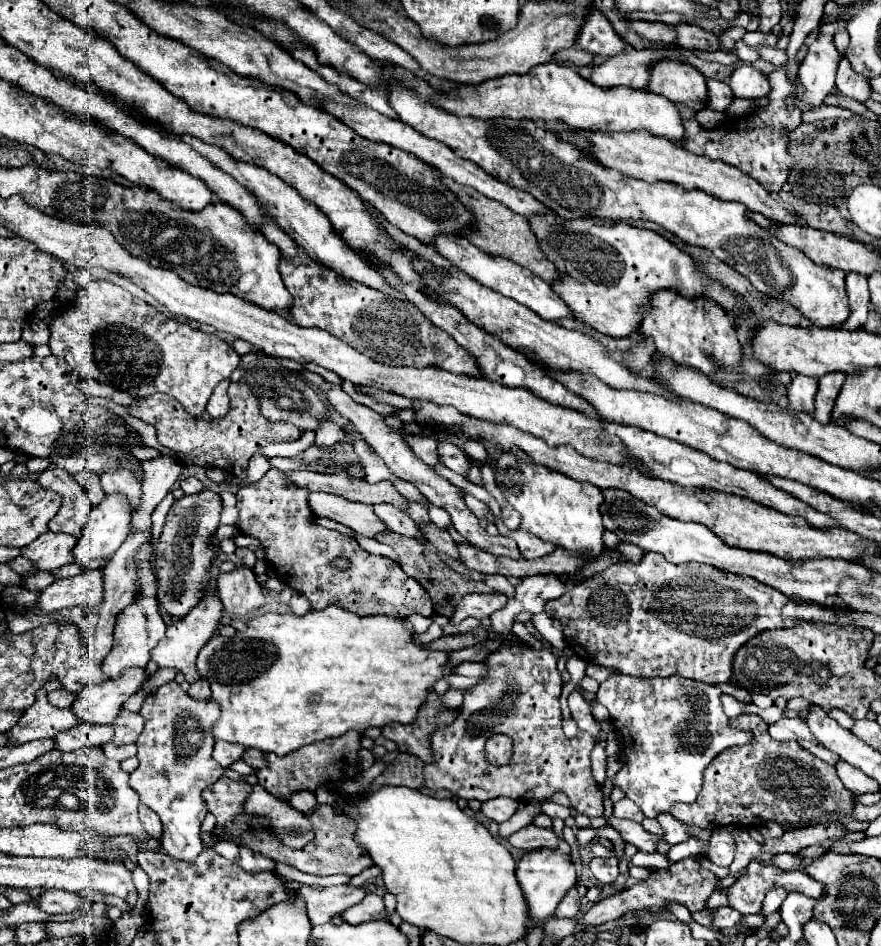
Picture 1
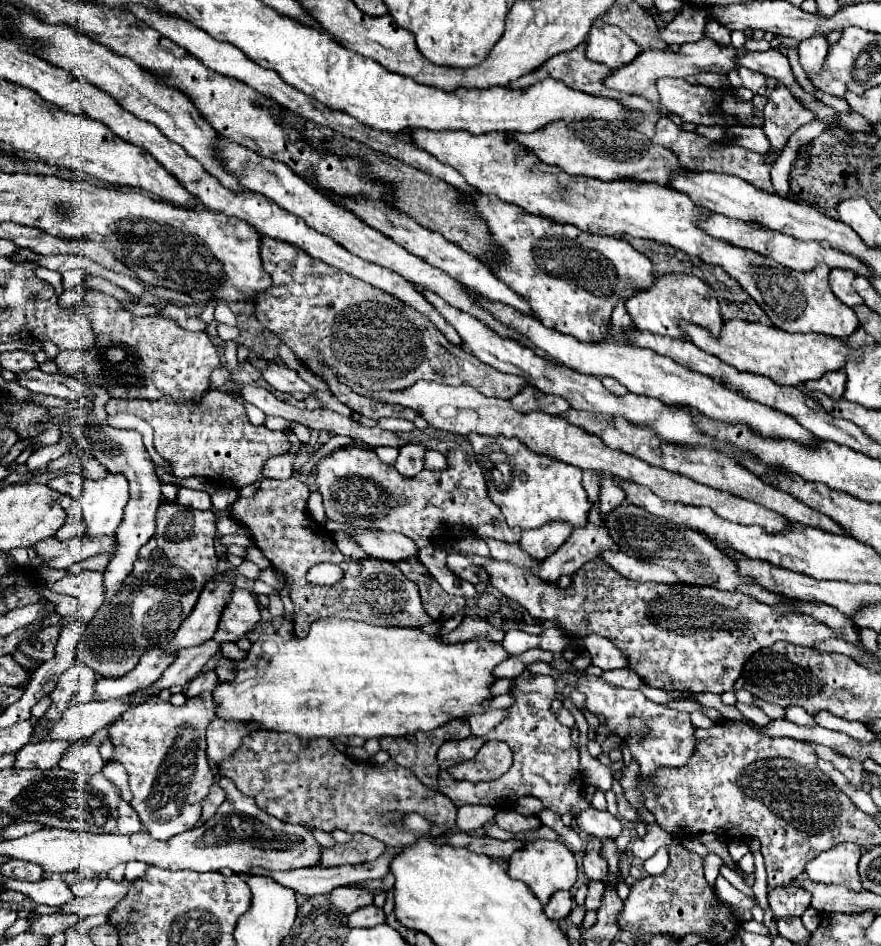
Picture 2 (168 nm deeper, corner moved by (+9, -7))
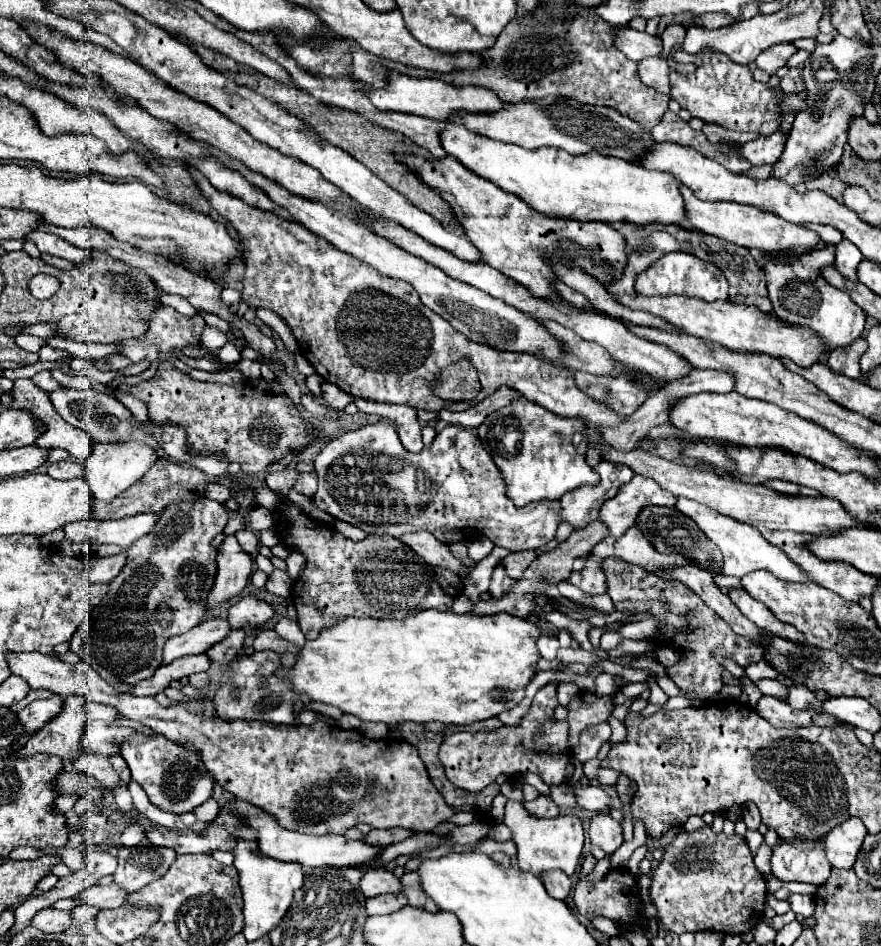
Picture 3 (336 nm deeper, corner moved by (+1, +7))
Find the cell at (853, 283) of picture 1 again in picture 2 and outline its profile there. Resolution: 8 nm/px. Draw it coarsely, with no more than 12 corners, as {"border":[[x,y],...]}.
{"border":[[830,271],[834,295],[848,307],[858,307],[864,299],[852,287],[852,271]]}

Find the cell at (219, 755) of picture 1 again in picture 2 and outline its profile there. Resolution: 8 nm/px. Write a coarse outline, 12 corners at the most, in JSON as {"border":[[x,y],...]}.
{"border":[[224,719],[208,727],[208,759],[226,761],[248,735]]}

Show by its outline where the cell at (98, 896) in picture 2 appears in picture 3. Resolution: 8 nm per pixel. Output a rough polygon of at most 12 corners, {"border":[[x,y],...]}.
{"border":[[142,839],[118,847],[114,883],[138,891],[160,879],[176,853]]}

